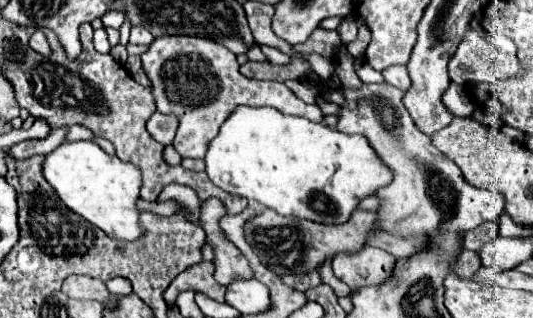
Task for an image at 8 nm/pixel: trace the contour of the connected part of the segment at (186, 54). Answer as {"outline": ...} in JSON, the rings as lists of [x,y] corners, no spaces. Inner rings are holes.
{"outline":[[[157,36],[149,50],[141,54],[141,62],[151,80],[157,110],[175,114],[181,122],[173,146],[183,158],[203,158],[209,140],[217,136],[225,116],[237,106],[271,106],[279,108],[281,114],[303,116],[311,122],[323,120],[315,104],[305,104],[285,84],[245,78],[239,72],[235,54],[213,40],[199,36]]]}

